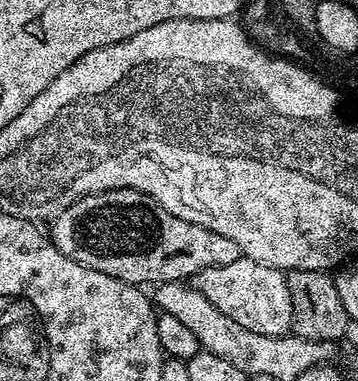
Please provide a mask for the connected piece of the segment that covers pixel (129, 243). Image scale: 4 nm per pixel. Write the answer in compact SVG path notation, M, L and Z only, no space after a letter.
M112 188L107 192L106 200L108 208L104 204L98 205L97 208L88 208L84 212L84 221L61 219L56 222L61 224L53 223L52 232L50 231L52 243L58 246L58 250L62 250L62 254L94 270L102 270L102 274L110 274L127 284L155 286L187 281L202 270L214 266L230 266L230 262L240 259L242 255L239 246L230 242L230 238L222 238L222 234L206 230L206 226L191 224L170 214L157 200L151 200L145 192L136 192L132 188Z

